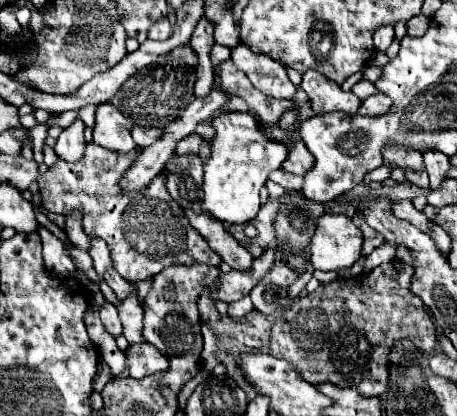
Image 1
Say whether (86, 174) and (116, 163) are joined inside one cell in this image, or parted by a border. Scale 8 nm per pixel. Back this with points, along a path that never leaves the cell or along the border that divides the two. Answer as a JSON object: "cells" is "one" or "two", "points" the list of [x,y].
{"cells":"one","points":[[101,167]]}

